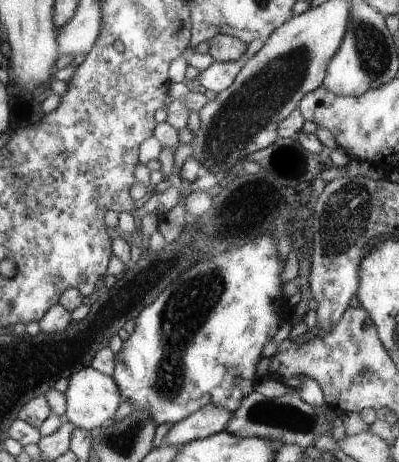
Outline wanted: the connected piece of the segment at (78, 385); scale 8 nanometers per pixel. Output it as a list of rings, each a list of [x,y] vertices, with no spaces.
[[[92,367],[80,369],[68,378],[67,410],[64,420],[72,423],[74,428],[81,428],[90,433],[98,431],[105,423],[112,420],[118,411],[120,405],[125,401],[114,377],[108,374],[102,374]]]

